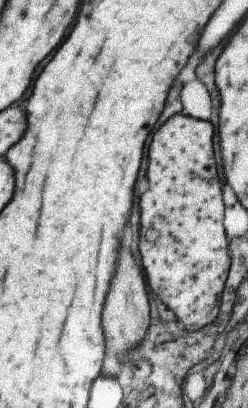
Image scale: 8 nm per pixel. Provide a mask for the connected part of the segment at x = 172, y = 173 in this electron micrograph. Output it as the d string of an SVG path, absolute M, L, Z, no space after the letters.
M181 114L163 122L147 148L147 190L139 196L139 266L145 285L188 331L215 320L229 268L211 138L209 122Z

